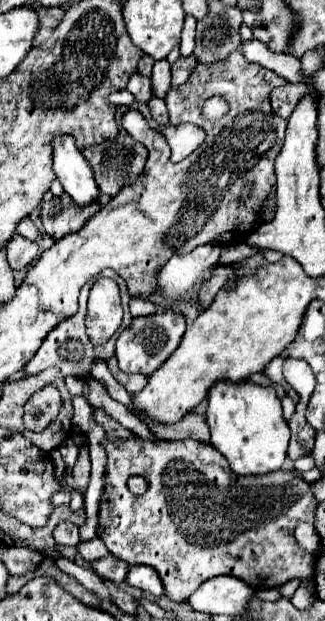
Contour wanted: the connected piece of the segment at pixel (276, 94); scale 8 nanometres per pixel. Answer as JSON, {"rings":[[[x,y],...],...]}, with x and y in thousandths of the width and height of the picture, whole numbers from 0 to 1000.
{"rings":[[[883,132],[877,138],[858,138],[846,145],[834,145],[828,161],[834,161],[840,180],[852,187],[865,187],[865,190],[889,190],[895,180],[902,180],[902,174],[926,161],[926,148],[938,148],[932,135],[895,135],[895,132]]]}

